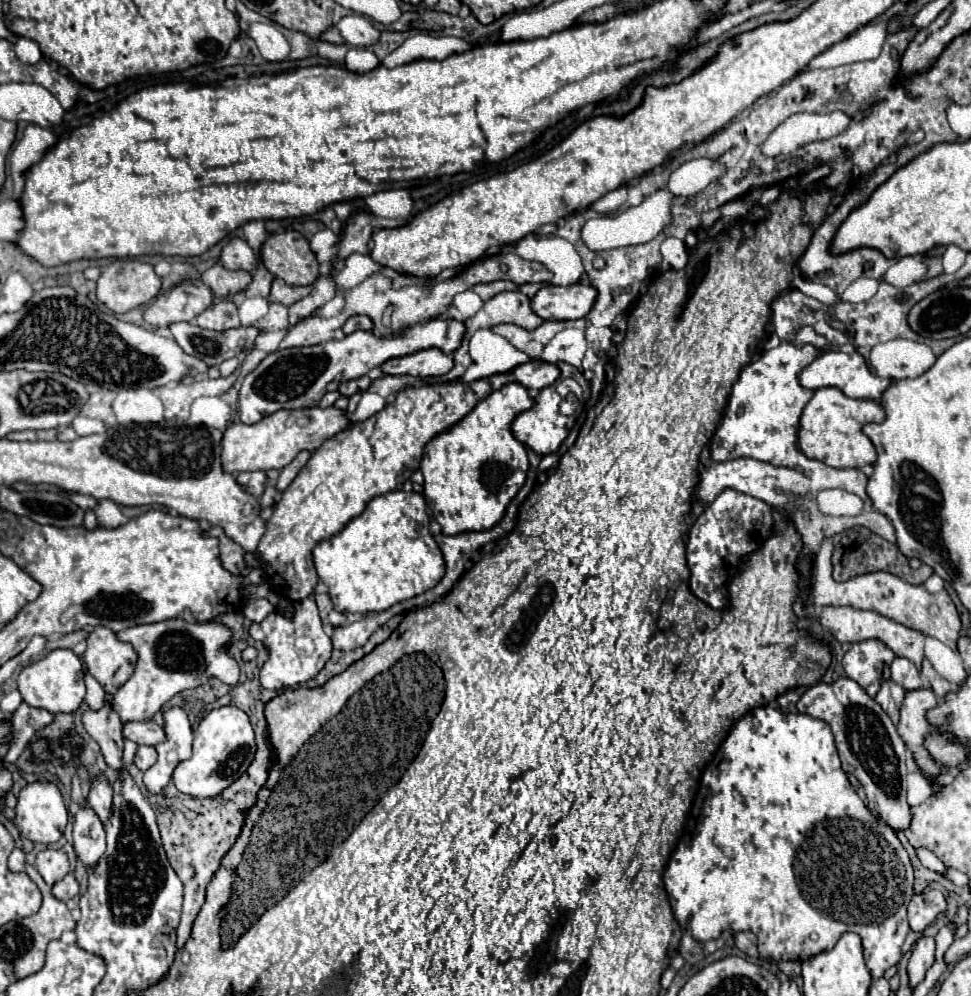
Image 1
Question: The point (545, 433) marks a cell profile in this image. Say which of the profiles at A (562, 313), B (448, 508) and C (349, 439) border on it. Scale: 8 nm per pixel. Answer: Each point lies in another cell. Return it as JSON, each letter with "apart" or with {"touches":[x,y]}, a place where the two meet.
{"A":"apart","B":{"touches":[514,419]},"C":{"touches":[544,387]}}

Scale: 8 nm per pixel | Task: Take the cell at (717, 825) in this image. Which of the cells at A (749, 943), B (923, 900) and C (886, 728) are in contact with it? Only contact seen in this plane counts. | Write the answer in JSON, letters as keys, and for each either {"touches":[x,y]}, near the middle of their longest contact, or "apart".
{"A":{"touches":[756,937]},"B":{"touches":[907,912]},"C":{"touches":[832,735]}}

